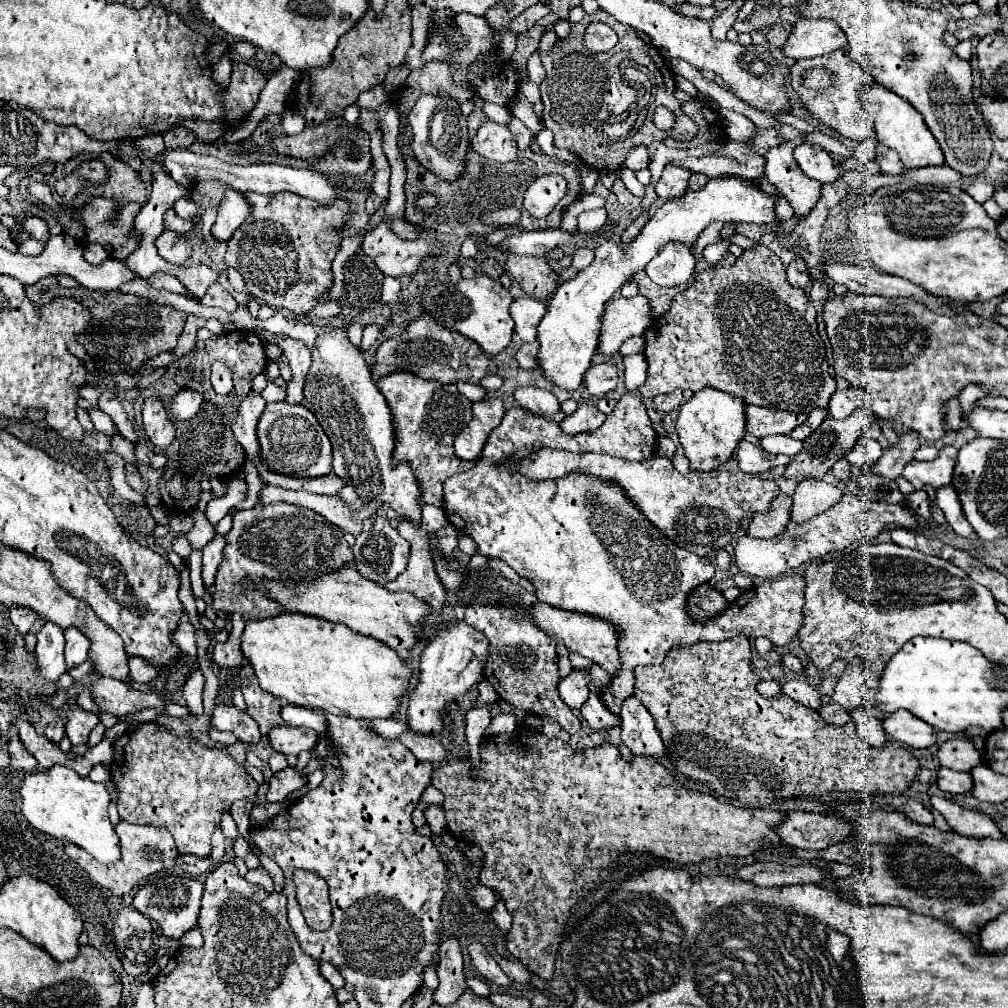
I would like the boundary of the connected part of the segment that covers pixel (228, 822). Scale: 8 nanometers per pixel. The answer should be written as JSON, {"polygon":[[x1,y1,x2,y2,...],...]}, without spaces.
{"polygon":[[230,813,222,819,222,833,224,833,224,837,226,837,226,839,230,839,230,841,234,841,234,839,238,837,236,823,234,823,234,819,232,819,232,815,230,815]]}

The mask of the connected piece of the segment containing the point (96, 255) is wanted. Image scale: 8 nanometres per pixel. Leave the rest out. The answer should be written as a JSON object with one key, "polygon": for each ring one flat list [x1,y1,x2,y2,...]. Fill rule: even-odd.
{"polygon":[[94,243,88,244,86,248,84,246,83,257,88,263,99,265,108,257,108,253,100,244]]}

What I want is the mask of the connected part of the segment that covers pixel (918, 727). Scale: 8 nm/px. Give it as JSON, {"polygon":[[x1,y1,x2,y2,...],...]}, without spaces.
{"polygon":[[904,709,886,717,882,725,886,735,890,735,906,747,928,749,936,743,936,729,932,725,926,725,924,721,918,721,918,717,906,713]]}

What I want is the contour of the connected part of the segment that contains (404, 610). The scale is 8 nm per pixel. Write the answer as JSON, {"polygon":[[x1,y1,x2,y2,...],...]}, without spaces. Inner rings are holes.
{"polygon":[[344,565,332,573,326,573,312,581,262,581,264,591,274,599,284,611,298,611,306,615,316,615,332,623,344,623,352,631,370,635,392,649,412,649,416,643,414,629,422,629,424,617,434,613,424,601,406,591,386,591,382,585,364,579,356,569]]}

